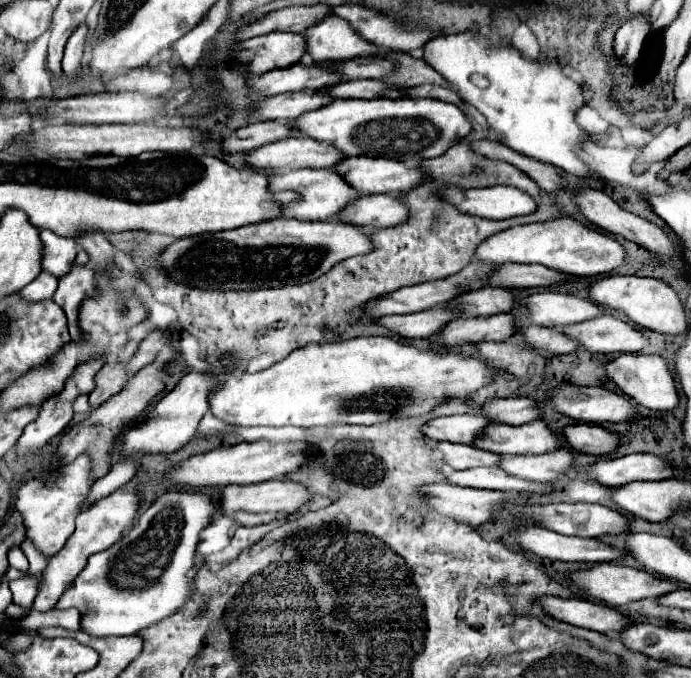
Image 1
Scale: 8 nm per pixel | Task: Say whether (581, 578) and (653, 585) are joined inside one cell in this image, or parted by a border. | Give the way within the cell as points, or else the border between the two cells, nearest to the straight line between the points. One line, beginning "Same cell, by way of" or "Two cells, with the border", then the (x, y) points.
Same cell, by way of (617, 581)

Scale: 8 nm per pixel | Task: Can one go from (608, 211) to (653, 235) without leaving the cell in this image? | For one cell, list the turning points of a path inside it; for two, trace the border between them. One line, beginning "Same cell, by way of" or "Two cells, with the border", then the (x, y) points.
Same cell, by way of (630, 221)

